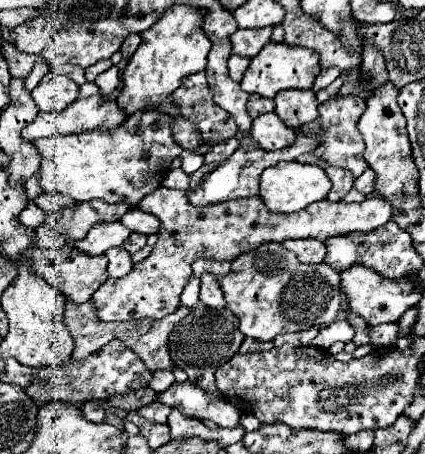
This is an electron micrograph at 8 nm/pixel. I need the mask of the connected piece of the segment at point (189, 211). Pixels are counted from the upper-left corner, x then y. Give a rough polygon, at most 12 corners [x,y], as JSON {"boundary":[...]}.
{"boundary":[[156,188],[152,254],[92,296],[104,322],[164,318],[196,258],[372,232],[384,198],[276,214],[260,196],[196,208]]}

